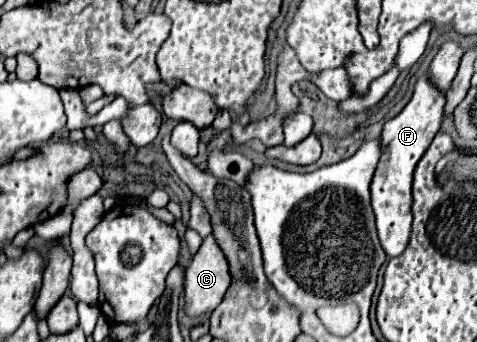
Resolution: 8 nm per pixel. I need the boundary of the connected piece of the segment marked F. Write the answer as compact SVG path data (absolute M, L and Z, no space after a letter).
M422 76L416 82L412 100L404 106L404 110L398 116L388 120L382 128L382 136L380 136L382 156L380 156L378 168L370 184L370 194L372 194L372 210L376 216L378 238L388 258L400 256L408 244L410 224L412 224L412 212L410 212L412 174L414 174L418 160L422 158L422 154L426 152L434 134L440 128L442 114L444 114L444 102L446 102L444 94L428 82L428 76Z

